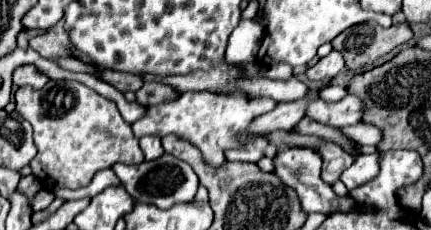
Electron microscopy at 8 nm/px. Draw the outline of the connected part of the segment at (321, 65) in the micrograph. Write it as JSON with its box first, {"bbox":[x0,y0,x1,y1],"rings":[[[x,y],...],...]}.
{"bbox":[306,50,344,82],"rings":[[[332,50],[328,56],[320,58],[308,72],[306,78],[312,82],[322,82],[326,78],[334,78],[336,74],[340,74],[344,70],[344,56],[338,50]]]}

